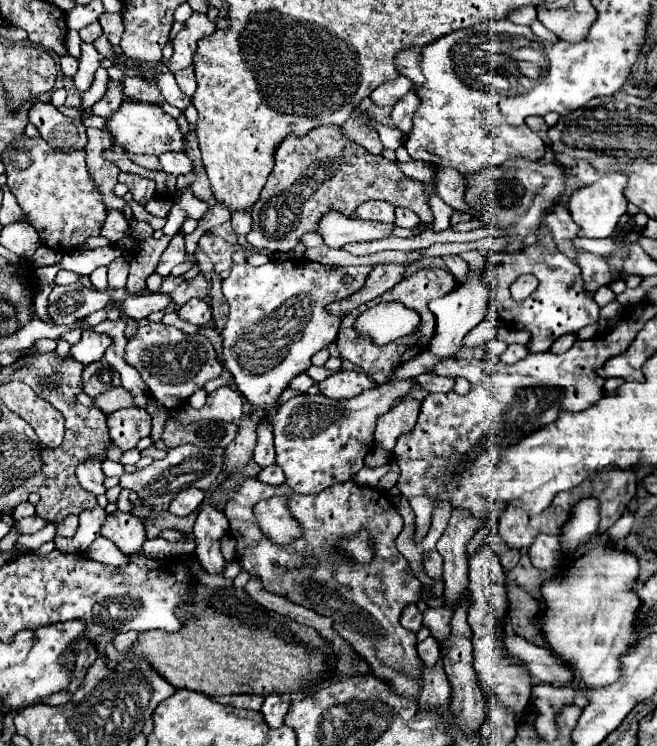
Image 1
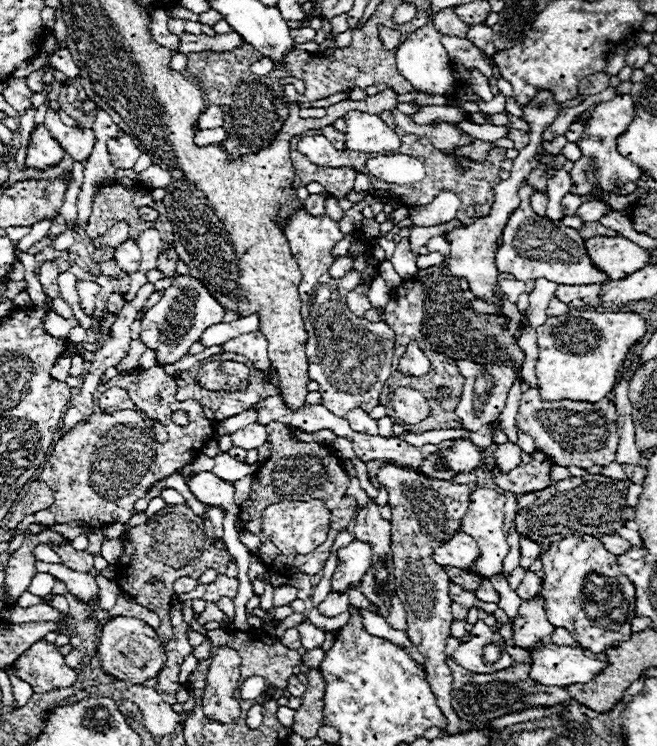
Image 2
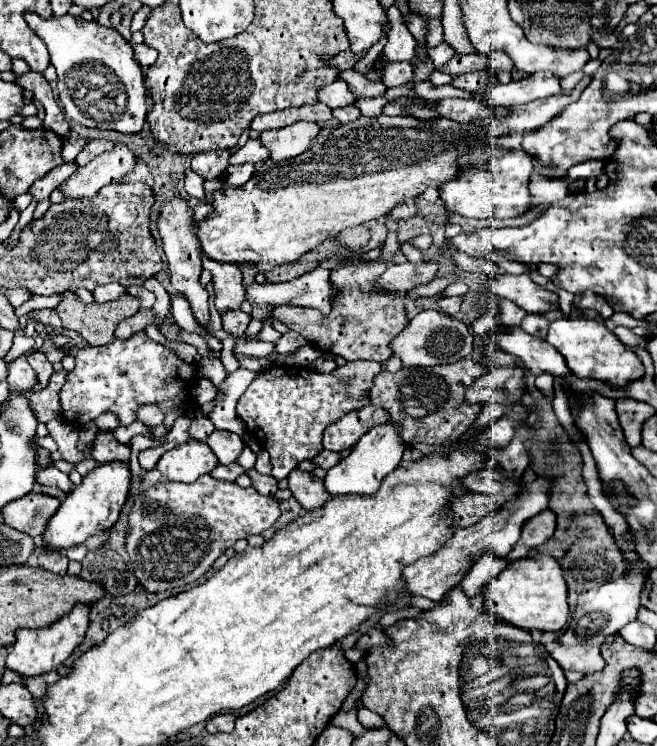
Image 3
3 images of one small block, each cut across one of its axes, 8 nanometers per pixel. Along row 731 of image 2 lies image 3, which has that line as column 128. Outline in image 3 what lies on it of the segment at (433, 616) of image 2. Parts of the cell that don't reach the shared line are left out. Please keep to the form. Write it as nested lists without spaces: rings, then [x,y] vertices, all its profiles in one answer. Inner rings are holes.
[[[100,432],[96,438],[96,448],[92,450],[92,458],[96,458],[96,462],[100,462],[100,464],[128,462],[130,446],[120,444],[116,438],[112,438],[110,432]]]

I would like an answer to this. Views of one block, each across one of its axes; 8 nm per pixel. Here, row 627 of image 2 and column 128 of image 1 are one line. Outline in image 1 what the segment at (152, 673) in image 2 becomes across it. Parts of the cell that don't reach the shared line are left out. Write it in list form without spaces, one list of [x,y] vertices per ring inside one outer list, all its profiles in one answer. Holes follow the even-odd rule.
[[[124,102],[118,112],[114,112],[112,118],[106,120],[108,132],[112,134],[114,144],[122,146],[128,152],[134,154],[164,154],[168,150],[172,152],[186,152],[186,134],[182,134],[176,118],[166,114],[156,104],[146,102]]]

